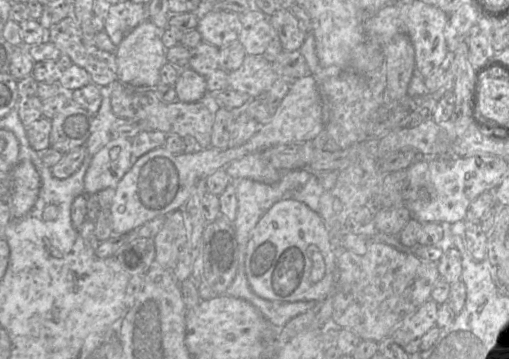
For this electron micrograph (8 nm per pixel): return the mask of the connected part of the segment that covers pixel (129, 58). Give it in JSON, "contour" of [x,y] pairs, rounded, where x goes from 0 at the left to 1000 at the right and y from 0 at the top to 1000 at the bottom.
{"contour":[[[283,56],[246,97],[226,139],[234,226],[263,242],[306,245],[314,234],[314,195],[328,173],[328,136],[316,109],[318,89],[297,58]]]}

